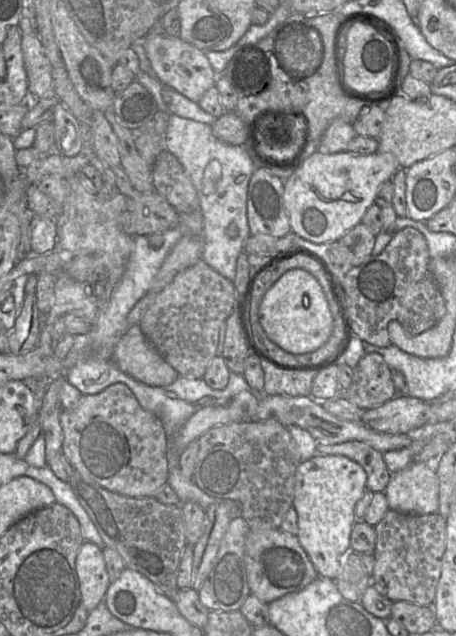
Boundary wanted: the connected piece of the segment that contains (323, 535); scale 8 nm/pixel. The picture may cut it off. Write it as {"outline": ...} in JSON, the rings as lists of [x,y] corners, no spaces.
{"outline":[[[321,455],[299,464],[295,473],[292,506],[298,516],[297,538],[320,577],[337,578],[346,555],[350,552],[350,535],[356,522],[355,506],[365,493],[367,475],[357,462],[342,455]]]}

